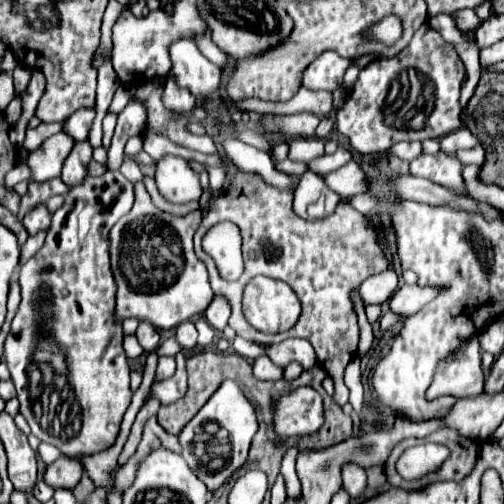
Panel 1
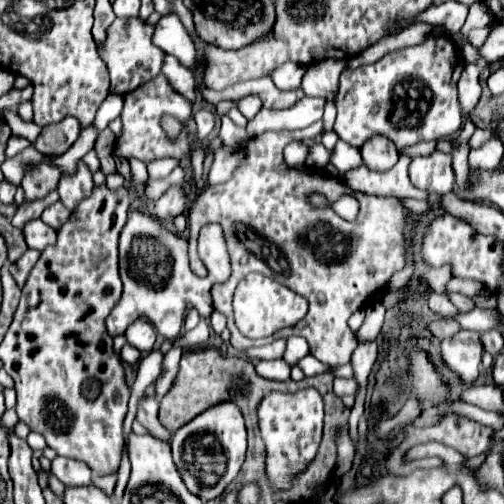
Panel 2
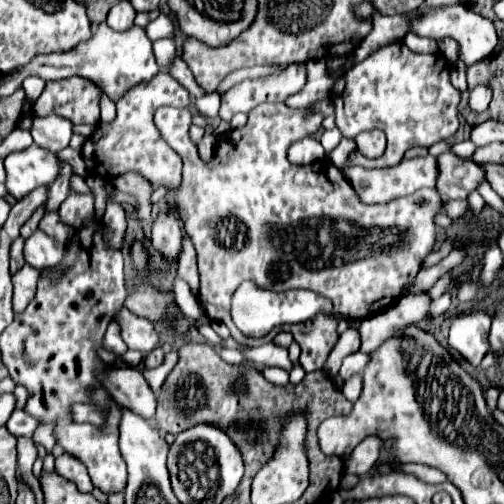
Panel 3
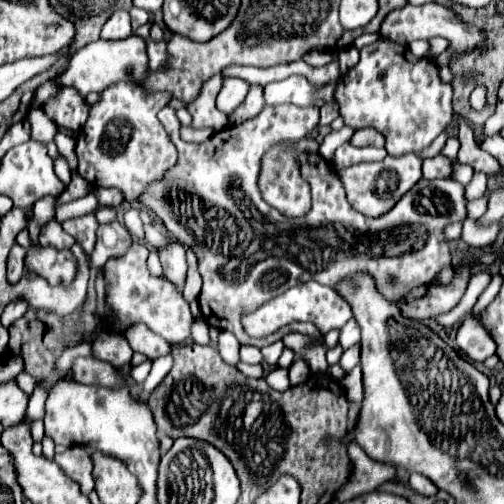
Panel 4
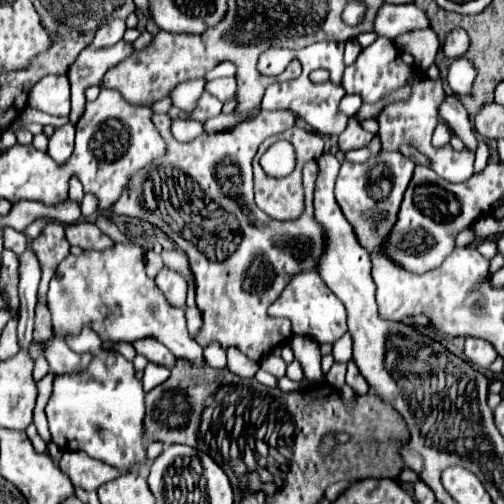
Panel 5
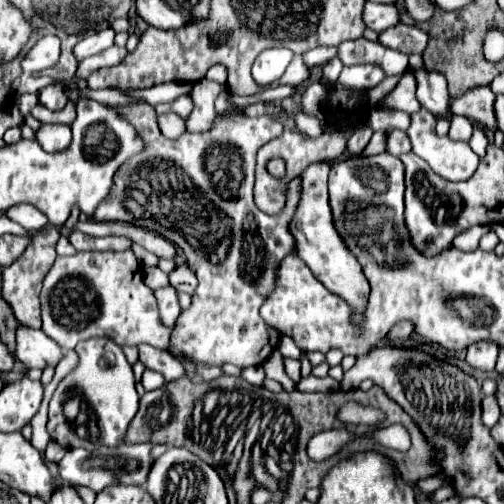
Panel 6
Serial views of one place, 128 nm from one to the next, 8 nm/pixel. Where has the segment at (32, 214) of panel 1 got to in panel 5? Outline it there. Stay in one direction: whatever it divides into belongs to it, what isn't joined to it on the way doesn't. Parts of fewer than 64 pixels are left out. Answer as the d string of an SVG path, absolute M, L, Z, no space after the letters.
M116 244L102 252L82 252L80 256L66 256L48 290L48 310L52 314L52 330L56 336L78 336L88 326L98 332L102 340L126 338L134 342L152 336L160 340L176 358L188 360L194 368L204 368L206 360L202 348L190 338L182 308L172 308L154 280L144 270L144 250L138 246Z

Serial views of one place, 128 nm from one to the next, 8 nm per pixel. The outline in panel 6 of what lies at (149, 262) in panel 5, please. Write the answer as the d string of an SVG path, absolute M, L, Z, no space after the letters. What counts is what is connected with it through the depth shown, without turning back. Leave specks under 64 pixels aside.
M158 266L146 270L146 284L148 284L148 288L152 288L152 290L158 290L158 288L166 288L166 286L170 286L168 276L166 276Z

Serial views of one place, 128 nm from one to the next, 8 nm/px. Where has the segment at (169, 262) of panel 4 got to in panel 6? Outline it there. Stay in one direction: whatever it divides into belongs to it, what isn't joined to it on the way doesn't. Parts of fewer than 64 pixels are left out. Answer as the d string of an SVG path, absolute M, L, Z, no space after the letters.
M172 286L156 290L156 300L158 300L158 310L160 310L160 322L168 324L168 328L174 326L178 314L180 314L180 304L176 298L176 290Z

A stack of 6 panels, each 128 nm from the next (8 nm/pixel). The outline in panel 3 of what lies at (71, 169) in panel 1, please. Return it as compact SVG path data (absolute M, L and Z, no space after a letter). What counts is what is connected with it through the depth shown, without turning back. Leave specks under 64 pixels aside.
M70 194L60 206L58 214L64 224L72 226L78 232L94 216L94 198L90 194Z

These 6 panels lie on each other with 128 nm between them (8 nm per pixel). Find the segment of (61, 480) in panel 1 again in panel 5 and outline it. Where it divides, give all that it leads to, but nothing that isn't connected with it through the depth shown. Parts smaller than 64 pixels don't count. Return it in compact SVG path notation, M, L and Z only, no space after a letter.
M64 452L60 460L60 470L70 476L74 486L82 486L84 490L98 490L102 484L124 474L124 470L112 468L102 460L94 460L86 452Z

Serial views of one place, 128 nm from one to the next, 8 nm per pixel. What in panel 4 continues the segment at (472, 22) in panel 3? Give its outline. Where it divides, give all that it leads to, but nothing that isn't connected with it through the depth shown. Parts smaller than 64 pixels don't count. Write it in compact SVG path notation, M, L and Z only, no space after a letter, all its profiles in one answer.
M406 4L404 8L396 8L392 10L382 26L380 26L380 36L382 38L388 38L388 40L394 40L398 44L410 44L412 40L428 40L432 36L442 36L450 42L448 48L436 58L435 62L438 66L447 66L452 54L466 54L470 52L472 48L476 48L480 42L484 42L484 32L476 26L468 26L468 24L462 24L458 20L458 16L450 10L450 8L444 8L440 4L422 4L422 6L412 6L412 4Z

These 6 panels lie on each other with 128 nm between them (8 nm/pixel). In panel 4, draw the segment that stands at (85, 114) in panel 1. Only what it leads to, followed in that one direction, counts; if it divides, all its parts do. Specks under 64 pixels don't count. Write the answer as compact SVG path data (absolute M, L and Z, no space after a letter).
M40 110L40 118L36 122L32 122L32 140L48 144L48 142L52 142L54 134L56 134L56 124Z

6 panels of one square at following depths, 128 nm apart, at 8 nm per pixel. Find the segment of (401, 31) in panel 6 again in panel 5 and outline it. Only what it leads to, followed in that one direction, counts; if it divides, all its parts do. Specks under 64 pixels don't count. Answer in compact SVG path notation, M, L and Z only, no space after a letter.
M430 28L406 32L398 38L394 38L394 44L402 52L412 54L414 56L414 66L420 68L420 70L426 70L434 62L436 52L440 48L440 40L436 38L436 34Z

